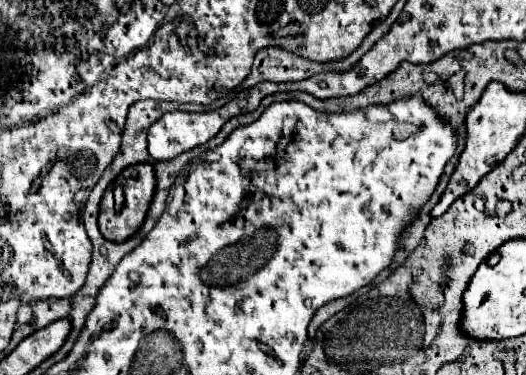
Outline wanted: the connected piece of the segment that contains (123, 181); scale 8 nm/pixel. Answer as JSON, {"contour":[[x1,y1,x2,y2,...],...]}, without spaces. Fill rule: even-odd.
{"contour":[[134,164,134,166,124,168,124,172,110,184,110,188,106,188,106,192,102,196,102,202,100,202,98,226,100,226,102,236,108,238,110,242,124,242,124,240,128,240,142,226,154,192,156,192,156,178,154,178,154,170,152,170,150,164],[114,186,122,186,122,190,124,190,124,206,122,206,120,212,116,212,114,210,114,202,110,202]]}

